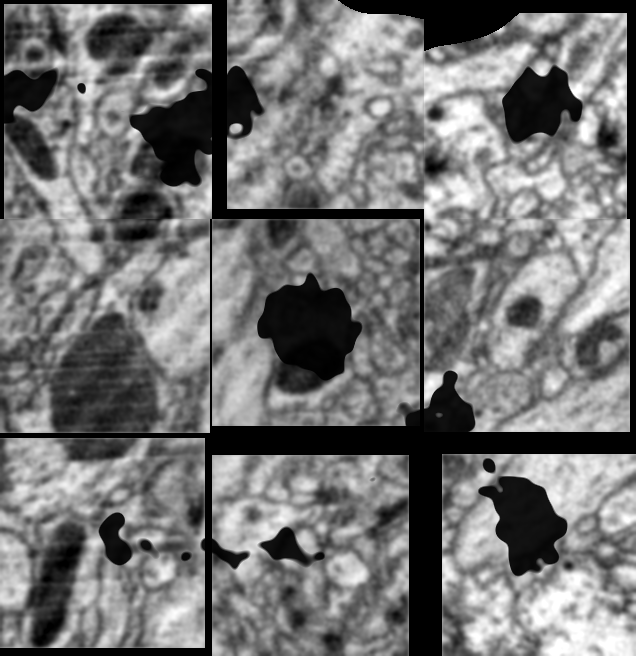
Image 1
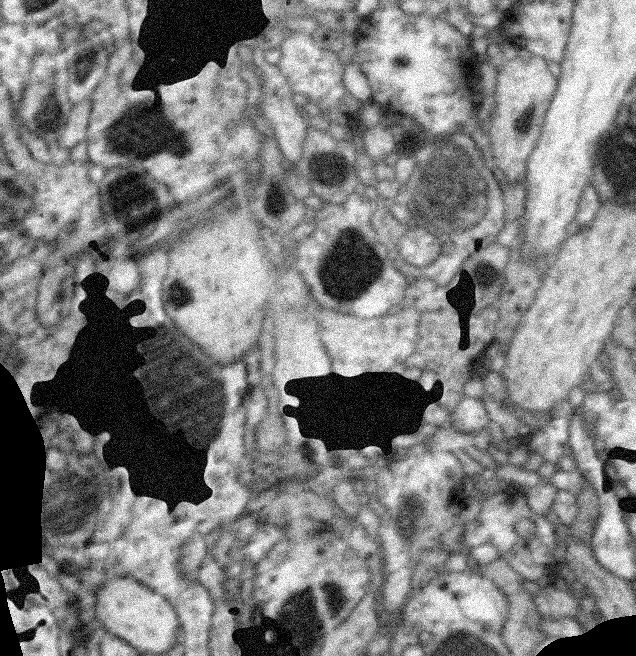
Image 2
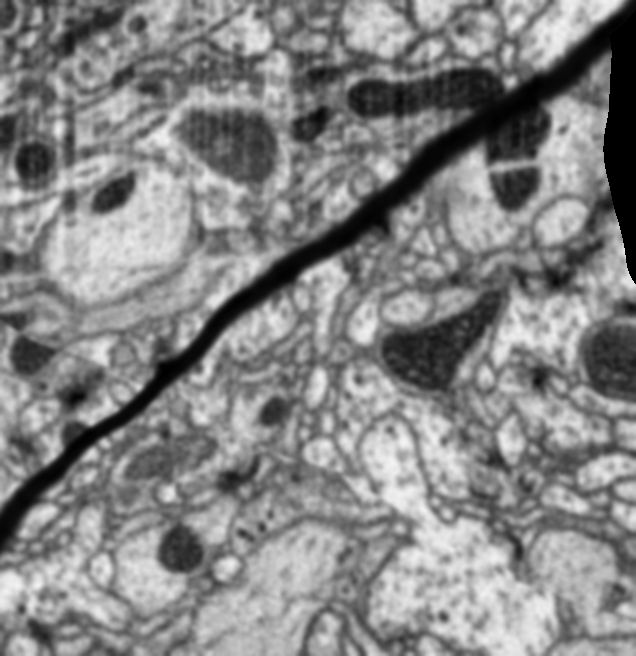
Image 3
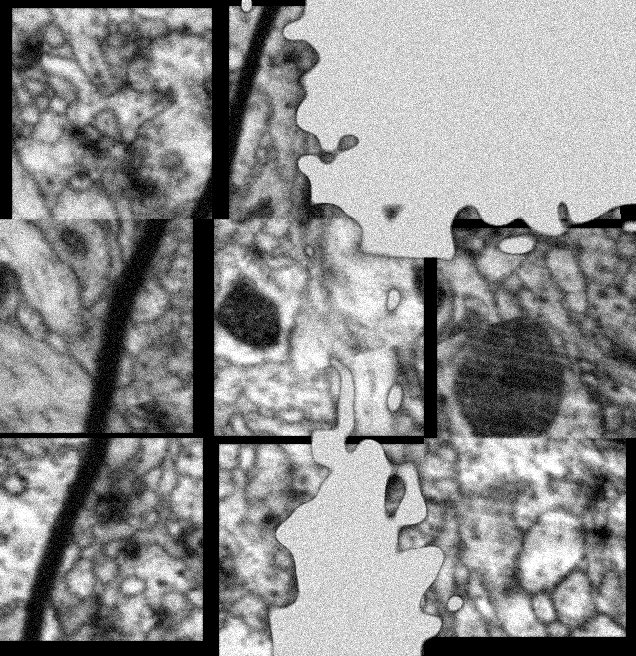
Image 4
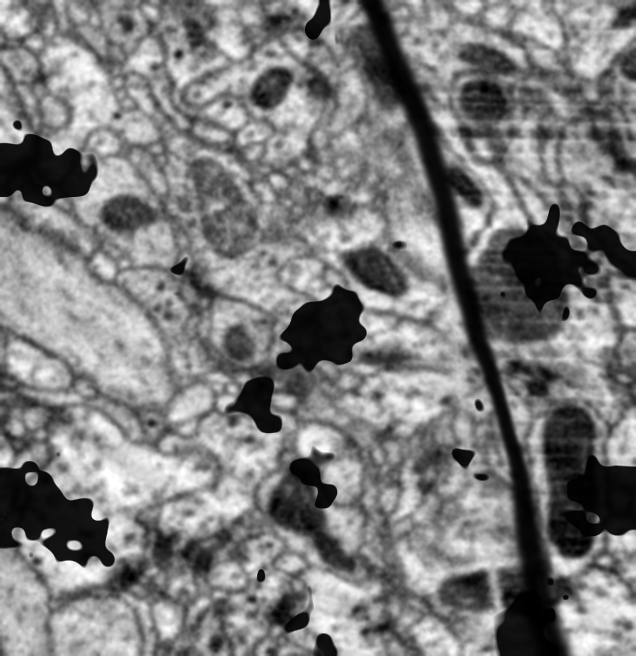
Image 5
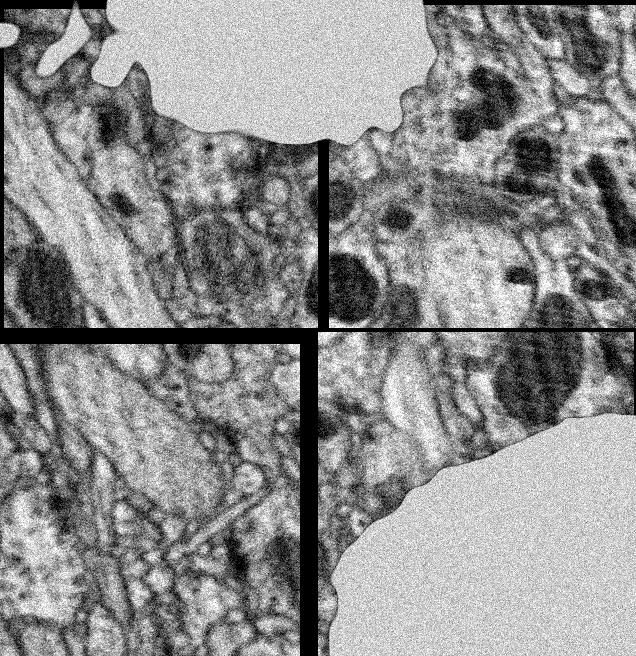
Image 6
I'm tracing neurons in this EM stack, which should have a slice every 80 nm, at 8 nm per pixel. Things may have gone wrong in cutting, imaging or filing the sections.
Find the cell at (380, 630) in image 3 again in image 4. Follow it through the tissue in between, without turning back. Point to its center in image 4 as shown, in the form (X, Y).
(34, 542)

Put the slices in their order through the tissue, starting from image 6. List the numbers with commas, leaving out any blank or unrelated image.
6, 2, 4, 1, 5, 3

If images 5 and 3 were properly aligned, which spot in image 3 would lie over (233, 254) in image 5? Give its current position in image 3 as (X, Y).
(219, 446)

